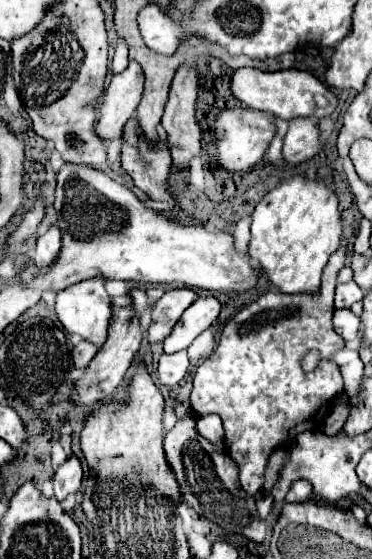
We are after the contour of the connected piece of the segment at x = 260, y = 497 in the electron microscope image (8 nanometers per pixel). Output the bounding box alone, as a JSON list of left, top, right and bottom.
[255,492,274,519]

